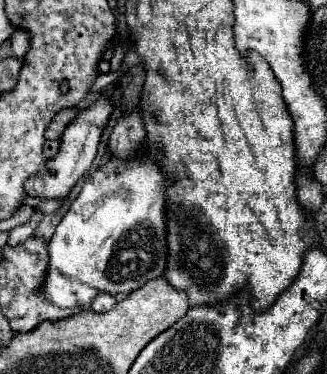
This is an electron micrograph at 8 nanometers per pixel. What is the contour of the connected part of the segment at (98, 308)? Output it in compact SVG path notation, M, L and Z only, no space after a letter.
M100 294L100 296L94 300L92 310L94 310L94 312L108 312L108 310L114 308L114 306L116 306L116 298L114 298L114 296L110 296L110 294Z

